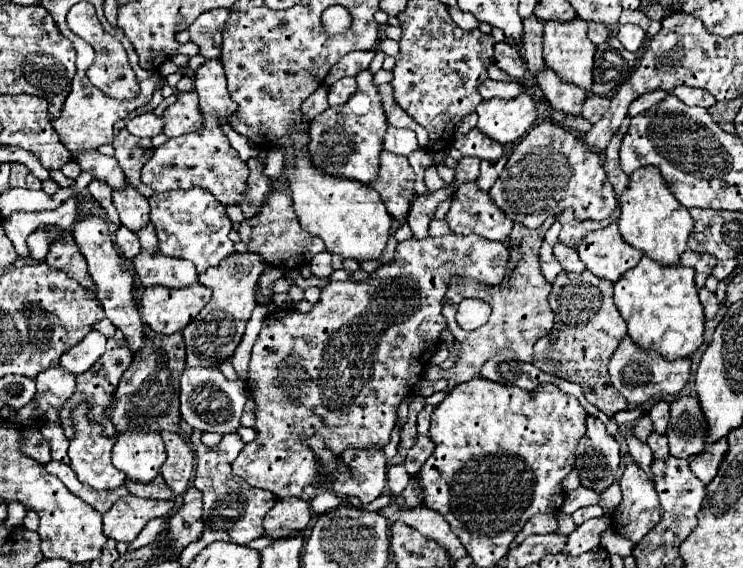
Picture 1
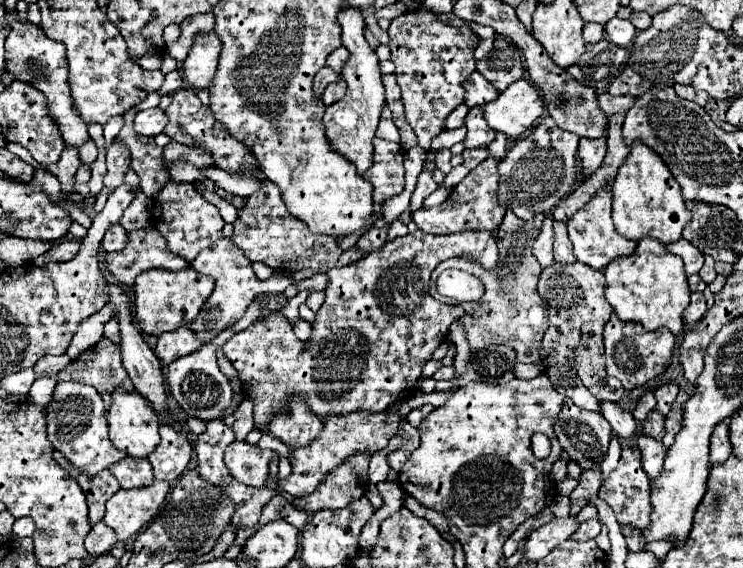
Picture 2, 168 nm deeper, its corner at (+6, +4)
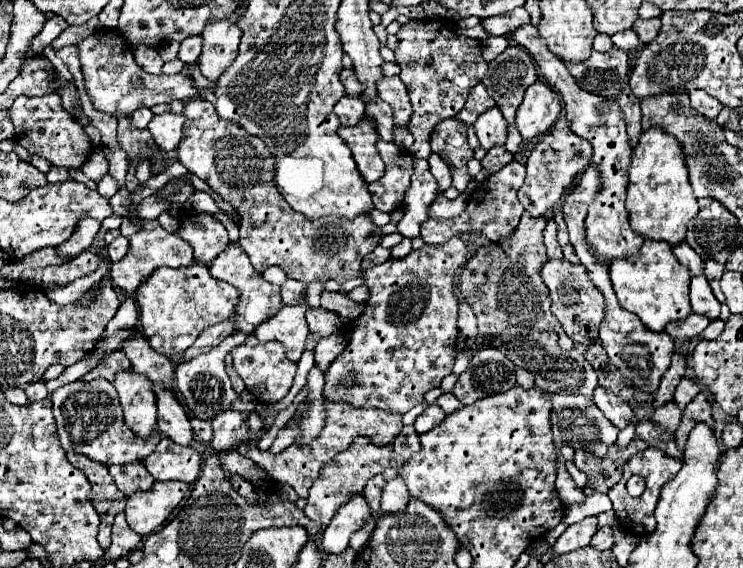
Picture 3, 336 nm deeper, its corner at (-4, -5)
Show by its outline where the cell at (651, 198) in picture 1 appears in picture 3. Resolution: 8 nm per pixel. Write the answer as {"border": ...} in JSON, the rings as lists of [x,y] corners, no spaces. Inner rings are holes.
{"border":[[[659,128],[643,130],[637,146],[633,148],[629,164],[629,190],[627,210],[631,216],[631,228],[649,240],[665,240],[677,244],[685,240],[687,224],[697,214],[697,198],[689,184],[687,166],[683,162],[683,148]]]}

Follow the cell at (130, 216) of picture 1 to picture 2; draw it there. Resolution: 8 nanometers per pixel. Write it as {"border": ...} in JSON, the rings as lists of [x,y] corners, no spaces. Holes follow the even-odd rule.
{"border":[[[113,141],[107,149],[107,173],[105,173],[105,187],[119,187],[125,183],[125,173],[129,169],[129,151]]]}

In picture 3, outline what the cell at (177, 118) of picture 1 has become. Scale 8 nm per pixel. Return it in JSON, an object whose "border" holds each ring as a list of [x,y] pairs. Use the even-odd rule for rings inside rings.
{"border":[[[201,98],[189,100],[183,114],[187,120],[183,140],[177,148],[179,162],[235,208],[239,214],[239,244],[255,270],[263,272],[269,266],[279,266],[287,278],[301,280],[303,284],[327,280],[343,284],[349,278],[361,276],[363,258],[373,252],[383,238],[381,228],[371,222],[369,214],[353,218],[351,222],[347,222],[347,218],[303,218],[303,214],[295,212],[281,198],[275,186],[275,158],[263,140],[247,134],[247,130],[235,122],[219,118],[215,108]]]}

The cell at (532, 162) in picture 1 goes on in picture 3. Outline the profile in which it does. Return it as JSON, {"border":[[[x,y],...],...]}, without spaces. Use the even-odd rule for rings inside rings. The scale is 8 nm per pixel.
{"border":[[[559,118],[551,130],[537,142],[529,160],[527,160],[527,178],[519,190],[519,202],[535,218],[549,218],[555,208],[561,206],[565,194],[573,188],[575,178],[591,162],[591,144],[571,132],[565,118]]]}

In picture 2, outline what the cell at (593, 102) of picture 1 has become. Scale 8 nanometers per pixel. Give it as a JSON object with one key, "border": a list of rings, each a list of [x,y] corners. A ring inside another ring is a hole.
{"border":[[[601,93],[597,97],[599,101],[599,109],[605,115],[613,115],[613,113],[625,113],[635,105],[635,97],[633,95],[623,95],[623,97],[613,97],[609,93]]]}

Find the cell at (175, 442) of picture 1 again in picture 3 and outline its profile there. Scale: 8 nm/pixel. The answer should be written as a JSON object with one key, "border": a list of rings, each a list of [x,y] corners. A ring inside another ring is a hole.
{"border":[[[165,436],[143,464],[155,480],[181,480],[193,484],[201,472],[201,456],[197,450],[177,446]]]}

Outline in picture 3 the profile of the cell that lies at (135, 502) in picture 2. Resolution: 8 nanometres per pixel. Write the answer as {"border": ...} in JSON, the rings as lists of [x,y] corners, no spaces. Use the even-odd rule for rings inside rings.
{"border":[[[155,482],[149,490],[137,490],[127,496],[125,516],[129,526],[147,536],[155,532],[175,510],[175,506],[189,492],[189,484],[185,482]]]}

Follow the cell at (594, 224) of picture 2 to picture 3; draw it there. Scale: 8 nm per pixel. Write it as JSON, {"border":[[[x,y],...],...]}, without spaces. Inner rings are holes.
{"border":[[[531,24],[521,26],[519,30],[515,30],[509,40],[517,42],[519,46],[527,48],[529,54],[535,58],[537,62],[537,70],[539,76],[543,76],[543,80],[555,90],[559,92],[563,104],[565,104],[565,118],[571,126],[571,130],[589,140],[593,146],[593,158],[591,164],[595,164],[601,172],[601,188],[595,194],[589,214],[585,218],[585,228],[587,228],[587,240],[593,246],[595,254],[607,262],[611,262],[613,258],[629,258],[633,254],[639,252],[639,246],[643,244],[643,238],[639,234],[635,234],[635,230],[631,230],[629,224],[629,214],[625,208],[625,196],[627,196],[627,166],[631,162],[631,146],[629,146],[629,138],[627,138],[627,126],[623,122],[623,112],[619,110],[619,104],[615,100],[603,98],[603,96],[595,96],[585,92],[583,88],[577,86],[575,78],[569,74],[569,70],[565,68],[563,60],[559,60],[543,42],[543,38],[539,36],[537,28]]]}

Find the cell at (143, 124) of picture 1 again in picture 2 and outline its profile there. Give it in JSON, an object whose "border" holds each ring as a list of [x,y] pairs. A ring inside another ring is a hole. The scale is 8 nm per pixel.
{"border":[[[157,107],[139,111],[133,121],[135,131],[141,135],[147,135],[147,137],[155,137],[155,135],[163,133],[165,125],[167,125],[167,115],[165,115],[165,111],[157,109]]]}

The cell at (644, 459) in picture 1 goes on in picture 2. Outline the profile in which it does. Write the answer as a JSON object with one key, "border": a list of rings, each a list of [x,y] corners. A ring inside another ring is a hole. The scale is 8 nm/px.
{"border":[[[603,401],[601,409],[603,409],[603,417],[609,421],[613,433],[617,437],[623,437],[625,441],[633,441],[633,437],[637,435],[637,423],[635,423],[633,415],[609,401]]]}

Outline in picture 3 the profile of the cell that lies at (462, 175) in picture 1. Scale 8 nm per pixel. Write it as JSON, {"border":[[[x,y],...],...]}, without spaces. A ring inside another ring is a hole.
{"border":[[[495,146],[495,148],[491,148],[489,152],[487,152],[487,156],[481,160],[481,164],[483,164],[483,168],[487,170],[487,172],[497,172],[497,170],[501,170],[505,164],[509,164],[513,160],[513,154],[509,154],[507,150],[505,150],[505,146]]]}

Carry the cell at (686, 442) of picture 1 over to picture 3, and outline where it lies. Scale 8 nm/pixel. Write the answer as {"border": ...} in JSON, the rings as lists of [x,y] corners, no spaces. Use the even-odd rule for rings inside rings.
{"border":[[[699,392],[695,396],[695,400],[691,400],[685,410],[683,410],[683,418],[681,418],[681,424],[675,432],[677,436],[677,448],[683,450],[687,438],[689,438],[689,432],[693,430],[693,424],[695,422],[707,422],[707,426],[713,428],[713,416],[711,416],[711,404],[705,396],[705,392]]]}

